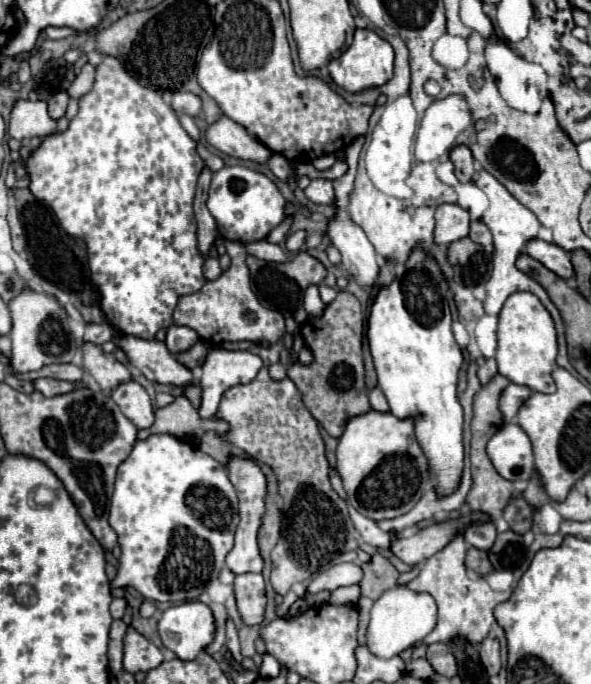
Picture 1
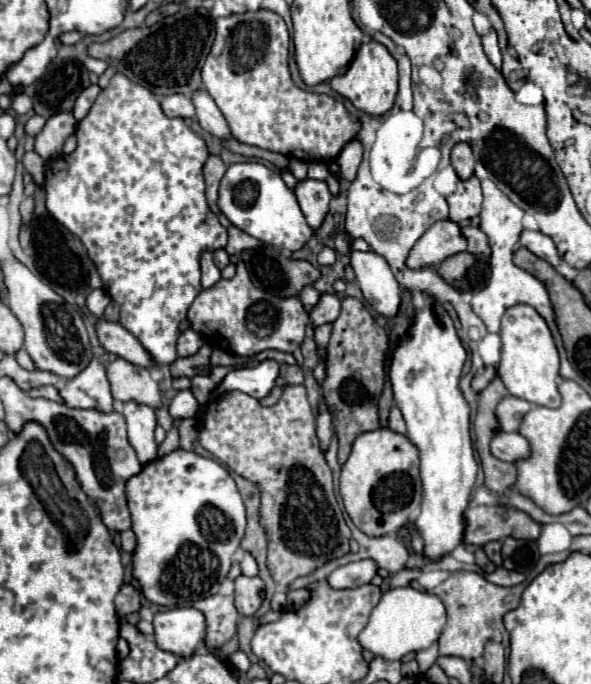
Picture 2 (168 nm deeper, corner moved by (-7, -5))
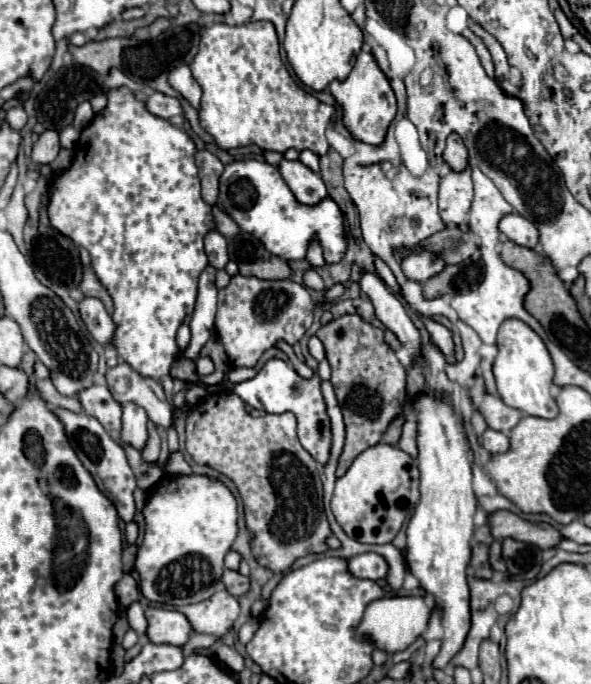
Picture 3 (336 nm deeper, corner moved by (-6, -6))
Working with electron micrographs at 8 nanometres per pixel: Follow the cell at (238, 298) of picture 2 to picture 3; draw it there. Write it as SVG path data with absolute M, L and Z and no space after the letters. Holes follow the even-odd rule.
M236 274L226 288L218 290L216 332L234 366L254 366L262 352L272 348L278 340L286 340L294 346L312 326L312 308L314 302L308 290L294 280L264 282Z

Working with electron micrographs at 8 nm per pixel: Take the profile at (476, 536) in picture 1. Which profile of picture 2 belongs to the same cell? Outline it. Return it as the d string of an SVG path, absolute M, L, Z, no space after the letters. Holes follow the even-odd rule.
M491 541L491 543L487 543L483 549L485 549L487 557L489 557L495 565L501 565L501 541Z

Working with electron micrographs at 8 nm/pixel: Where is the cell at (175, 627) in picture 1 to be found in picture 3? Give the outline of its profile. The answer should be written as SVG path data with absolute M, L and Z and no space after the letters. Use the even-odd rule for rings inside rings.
M164 607L146 608L148 618L148 638L154 644L184 646L192 634L192 624L182 612Z

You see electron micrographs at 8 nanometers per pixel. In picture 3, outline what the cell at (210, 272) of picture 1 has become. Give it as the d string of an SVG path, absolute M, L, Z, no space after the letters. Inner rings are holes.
M210 232L204 240L204 246L206 246L206 254L208 254L208 262L216 268L216 270L222 270L226 266L226 262L230 260L228 258L228 244L226 244L226 238L220 234L220 232Z

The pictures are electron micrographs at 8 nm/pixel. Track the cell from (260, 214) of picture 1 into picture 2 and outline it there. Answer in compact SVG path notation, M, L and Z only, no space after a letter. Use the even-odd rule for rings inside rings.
M263 163L229 165L227 173L221 179L217 203L235 227L259 239L261 243L275 247L277 251L299 251L313 235L299 209L295 193L283 183L279 173L271 171Z

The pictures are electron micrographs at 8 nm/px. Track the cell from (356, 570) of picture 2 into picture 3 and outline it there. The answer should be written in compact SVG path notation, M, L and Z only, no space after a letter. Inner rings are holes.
M366 552L366 554L358 554L358 556L350 558L348 570L352 576L368 578L368 580L380 580L388 572L386 560L382 560L382 556L374 554L374 552Z

